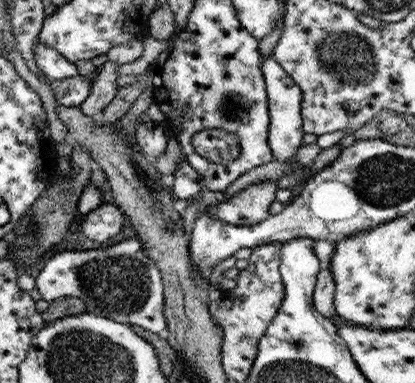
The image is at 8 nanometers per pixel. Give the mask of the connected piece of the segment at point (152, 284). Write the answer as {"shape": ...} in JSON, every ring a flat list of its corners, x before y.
{"shape":[[136,236,114,245,104,245,97,251,59,249,35,277,35,285,42,299,48,302,62,297,78,297,86,303,85,311,100,317,137,325,155,334,167,327,162,275]]}

